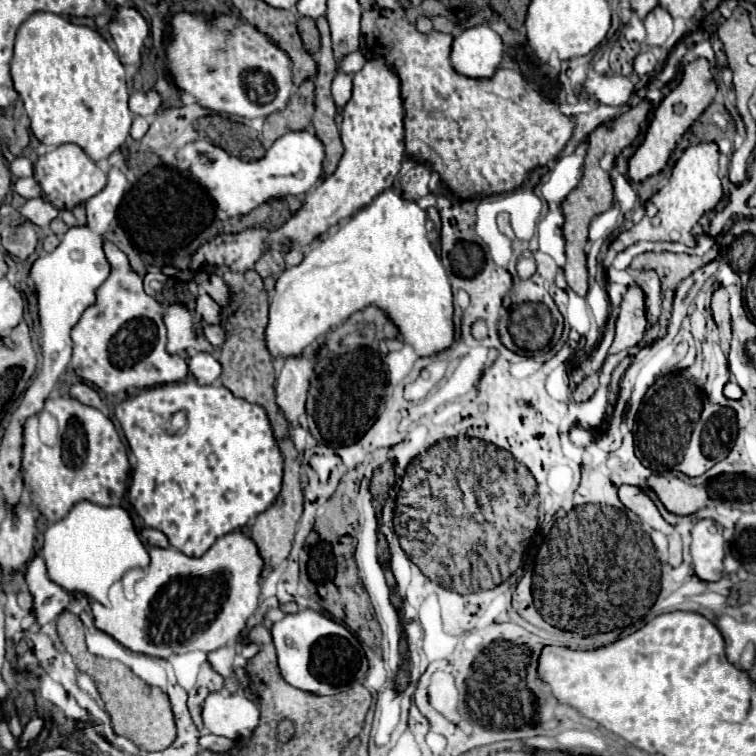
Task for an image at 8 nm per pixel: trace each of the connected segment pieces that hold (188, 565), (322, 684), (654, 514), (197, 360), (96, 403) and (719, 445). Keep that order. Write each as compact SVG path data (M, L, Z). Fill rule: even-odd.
M229 533L223 535L213 543L213 547L203 557L187 557L177 549L161 549L149 547L151 563L147 567L147 575L143 581L137 583L137 597L135 601L123 599L121 593L111 593L111 607L103 607L101 603L93 603L93 617L95 627L111 635L123 647L145 653L151 657L171 657L175 653L187 651L203 651L211 653L229 641L237 639L245 629L247 619L257 607L257 597L261 591L261 557L257 553L255 543L245 537L243 533Z
M303 609L299 613L285 615L285 619L273 623L271 635L277 647L281 675L289 685L297 689L315 695L335 695L347 691L353 683L361 683L365 679L367 659L357 637L345 625L317 611ZM285 637L293 641L293 647L285 645Z
M621 485L619 497L621 497L621 503L623 503L629 511L633 511L643 523L647 523L647 525L651 525L653 529L665 533L667 537L673 535L675 529L659 515L655 503L653 503L641 489L629 487L629 485ZM625 491L627 491L627 493L625 493Z
M193 353L187 359L187 365L189 365L189 371L193 373L193 377L197 379L197 383L213 385L221 377L221 363L217 361L217 357L213 353Z
M85 383L71 385L69 393L71 393L71 397L75 397L77 401L81 401L83 405L93 405L93 407L97 407L97 409L105 409L103 403L101 403L101 397L97 395L97 391L91 389L91 387L85 385Z
M675 371L659 377L647 389L637 407L633 435L637 459L653 473L679 471L687 477L699 477L727 457L737 435L737 423L733 409L711 405L695 379L689 379L685 371Z

